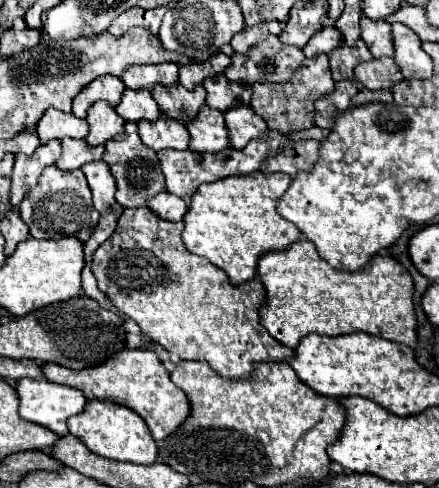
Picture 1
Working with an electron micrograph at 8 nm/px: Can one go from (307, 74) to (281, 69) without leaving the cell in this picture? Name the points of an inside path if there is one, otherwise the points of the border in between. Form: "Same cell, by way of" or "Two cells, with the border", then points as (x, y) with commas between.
Two cells, with the border (252, 86), (253, 84), (259, 82), (282, 84), (290, 81), (292, 75), (300, 68), (300, 65), (307, 58)

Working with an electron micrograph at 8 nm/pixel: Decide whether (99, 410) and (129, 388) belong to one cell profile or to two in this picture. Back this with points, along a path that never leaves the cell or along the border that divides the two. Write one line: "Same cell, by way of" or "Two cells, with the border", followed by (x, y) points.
Two cells, with the border (89, 400), (110, 401), (110, 403), (117, 403), (135, 411), (144, 419), (154, 441), (157, 442)

